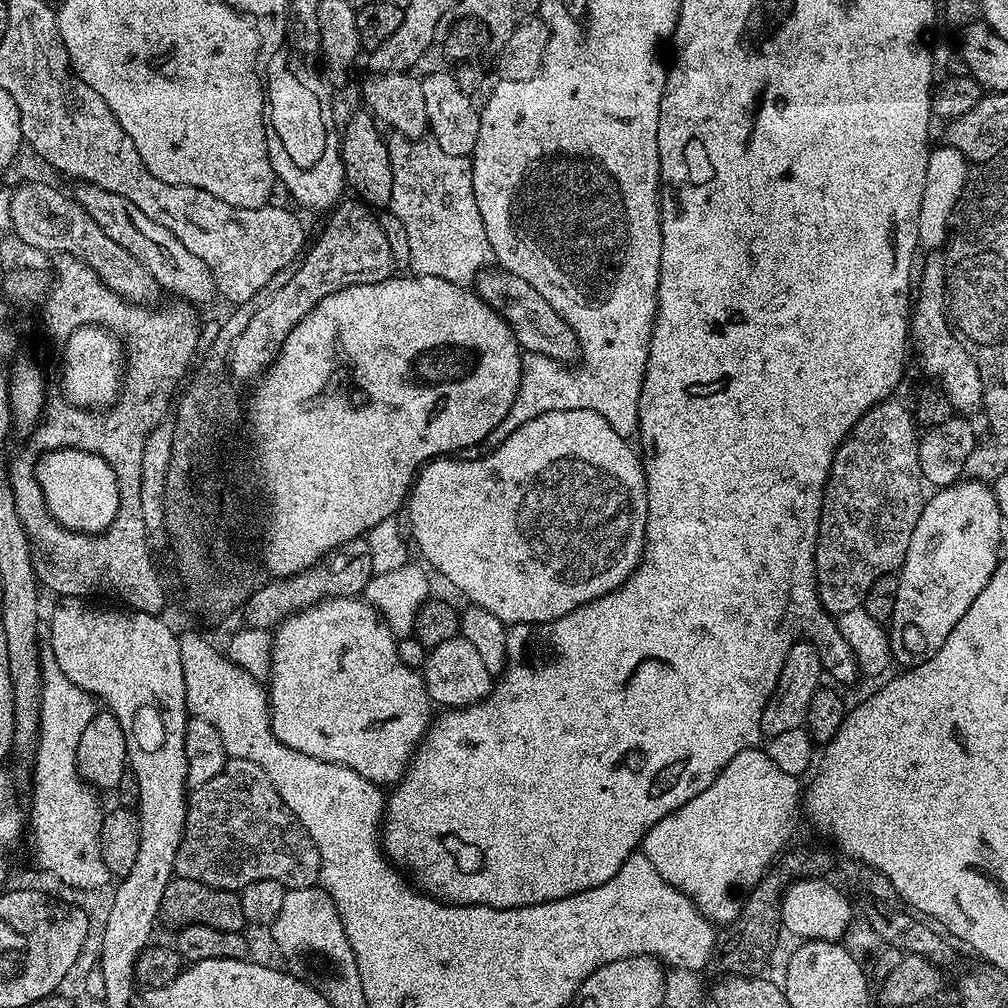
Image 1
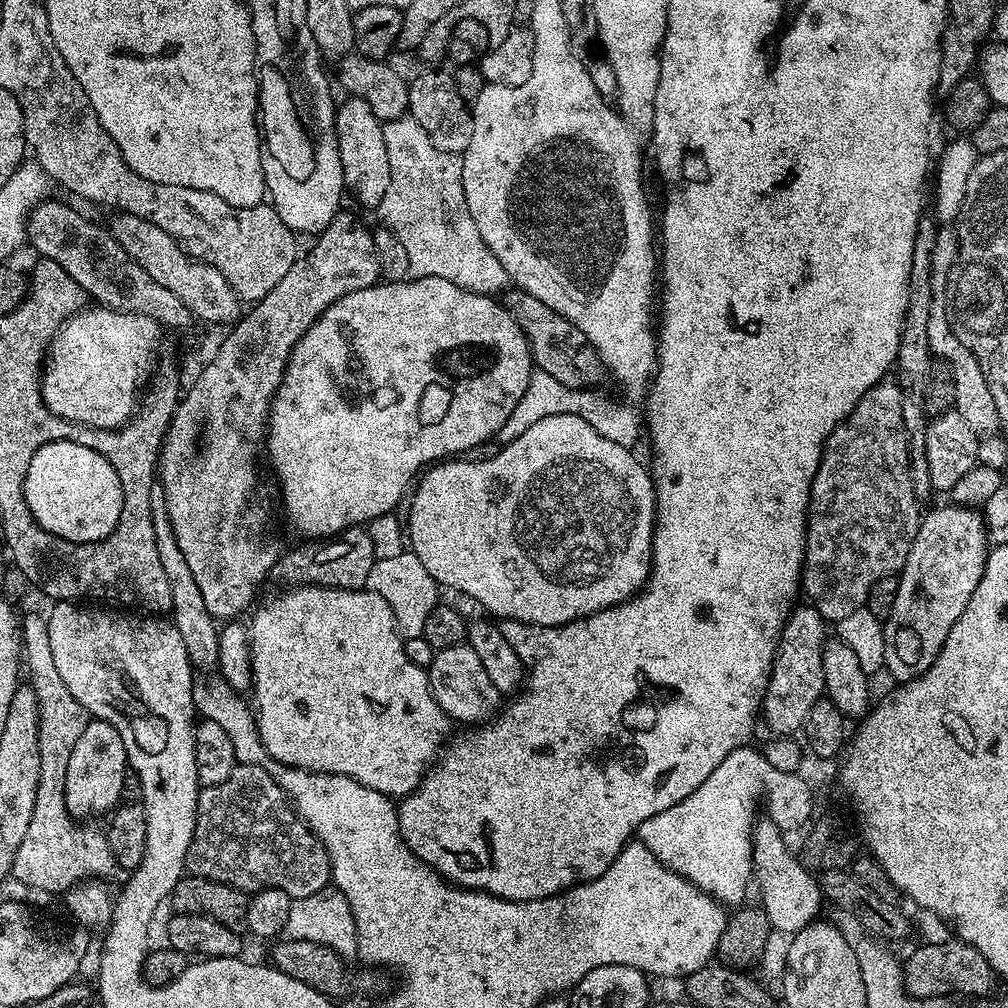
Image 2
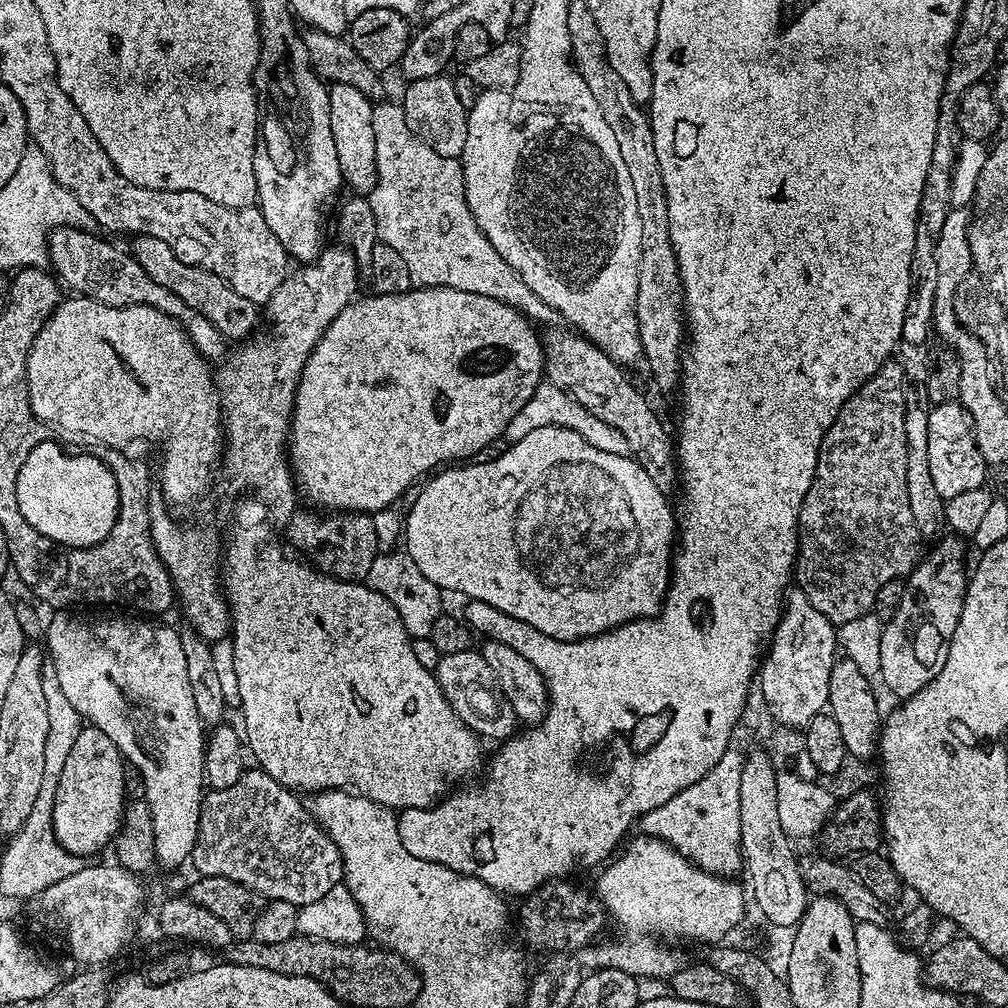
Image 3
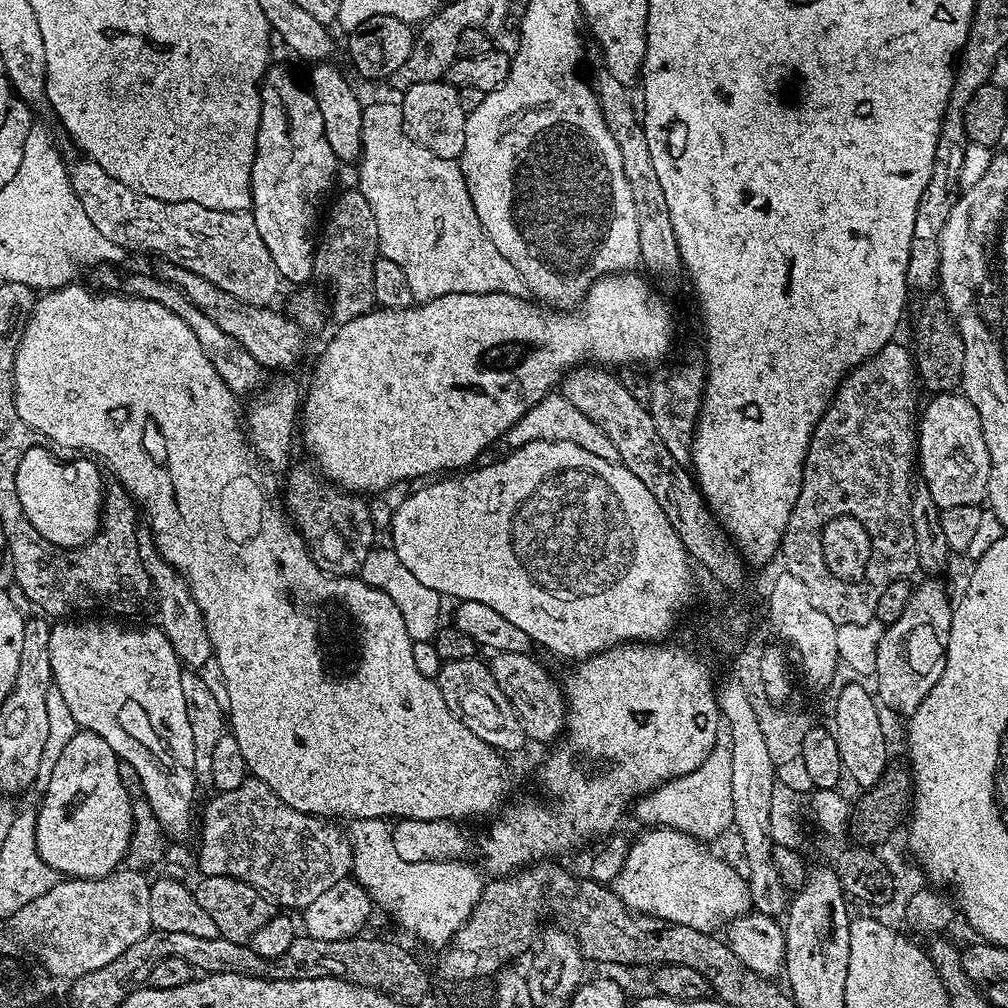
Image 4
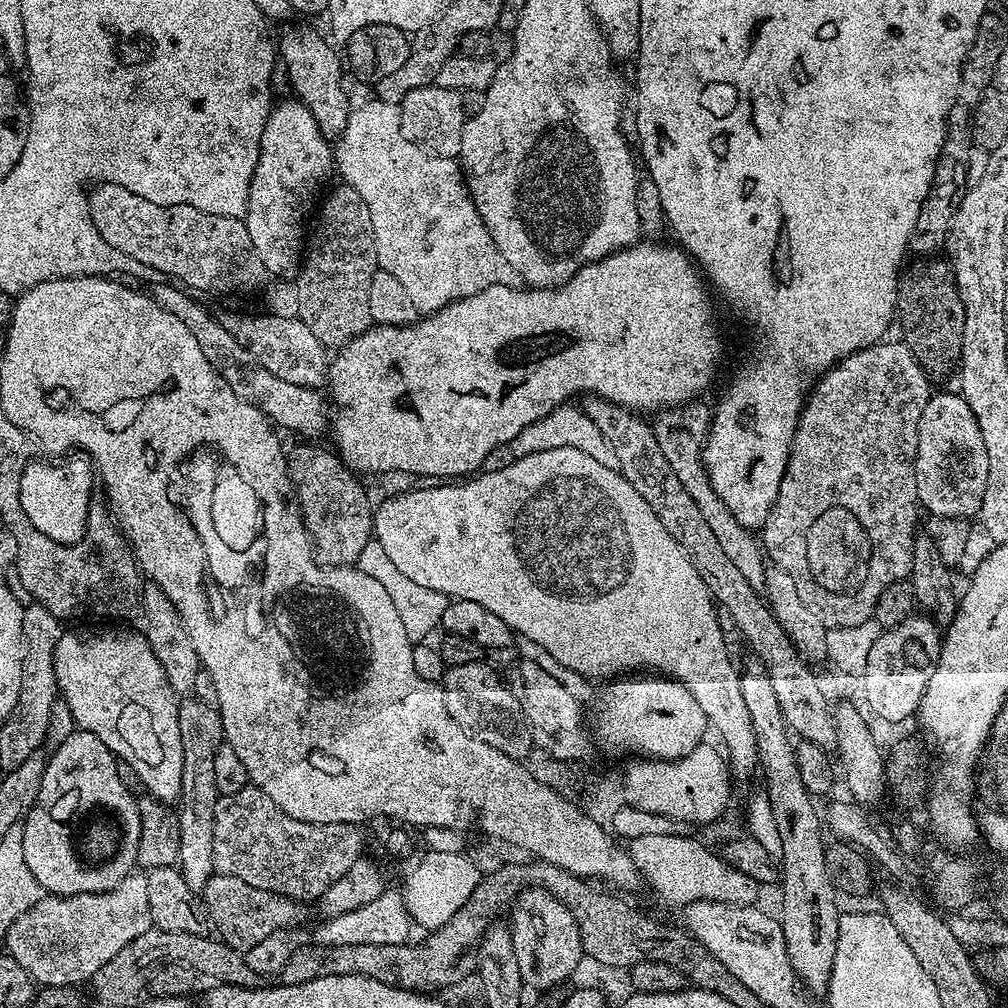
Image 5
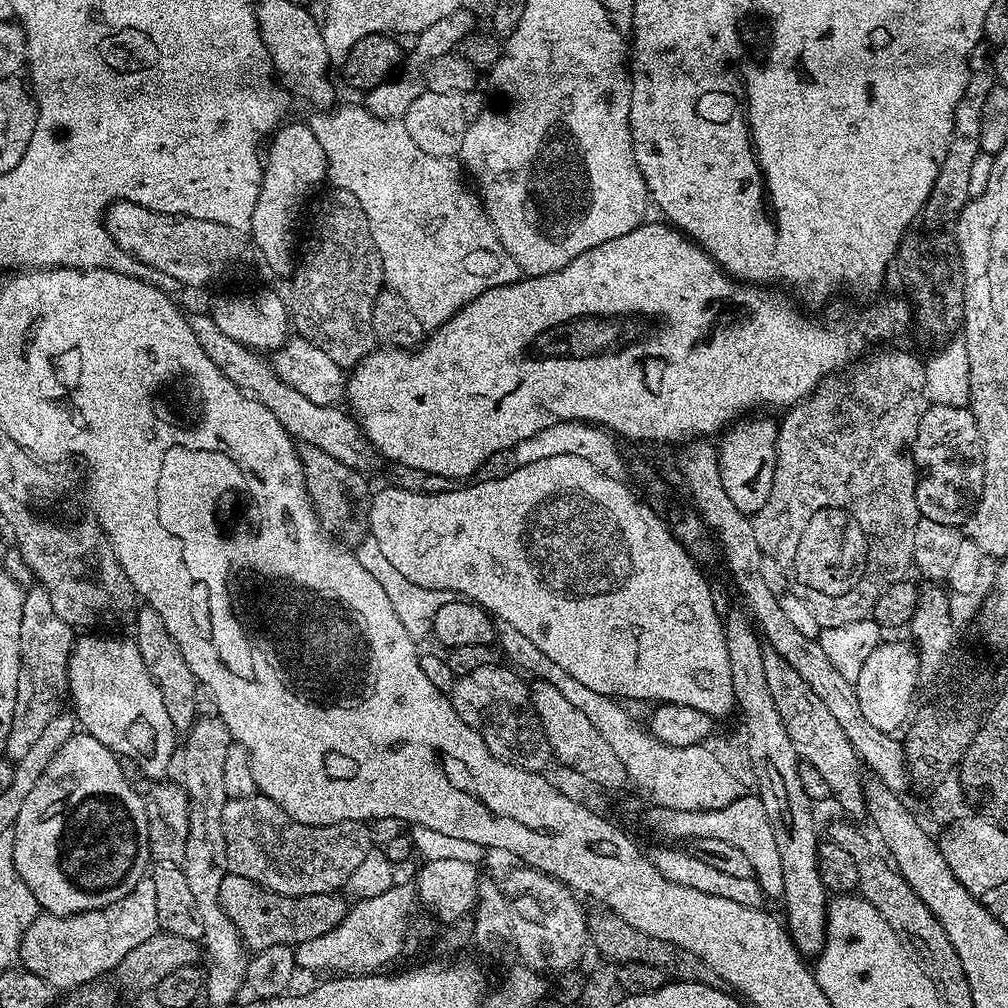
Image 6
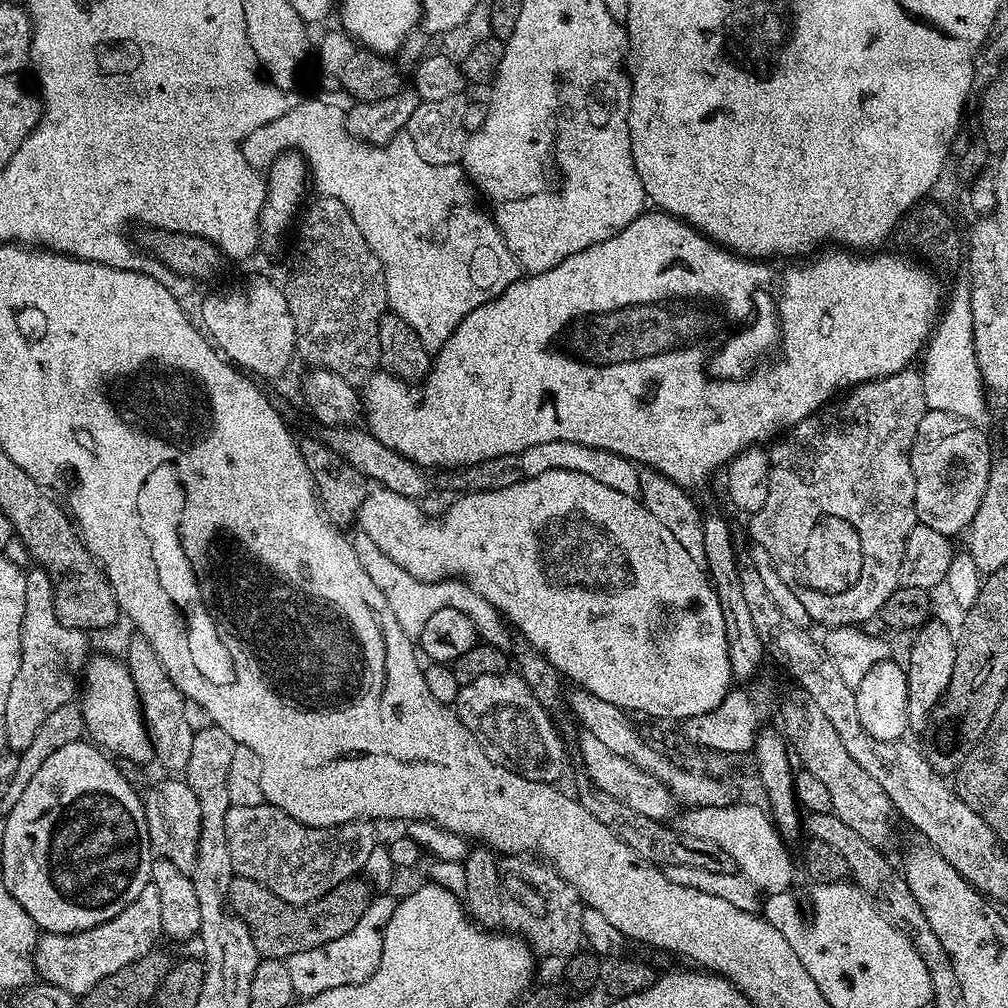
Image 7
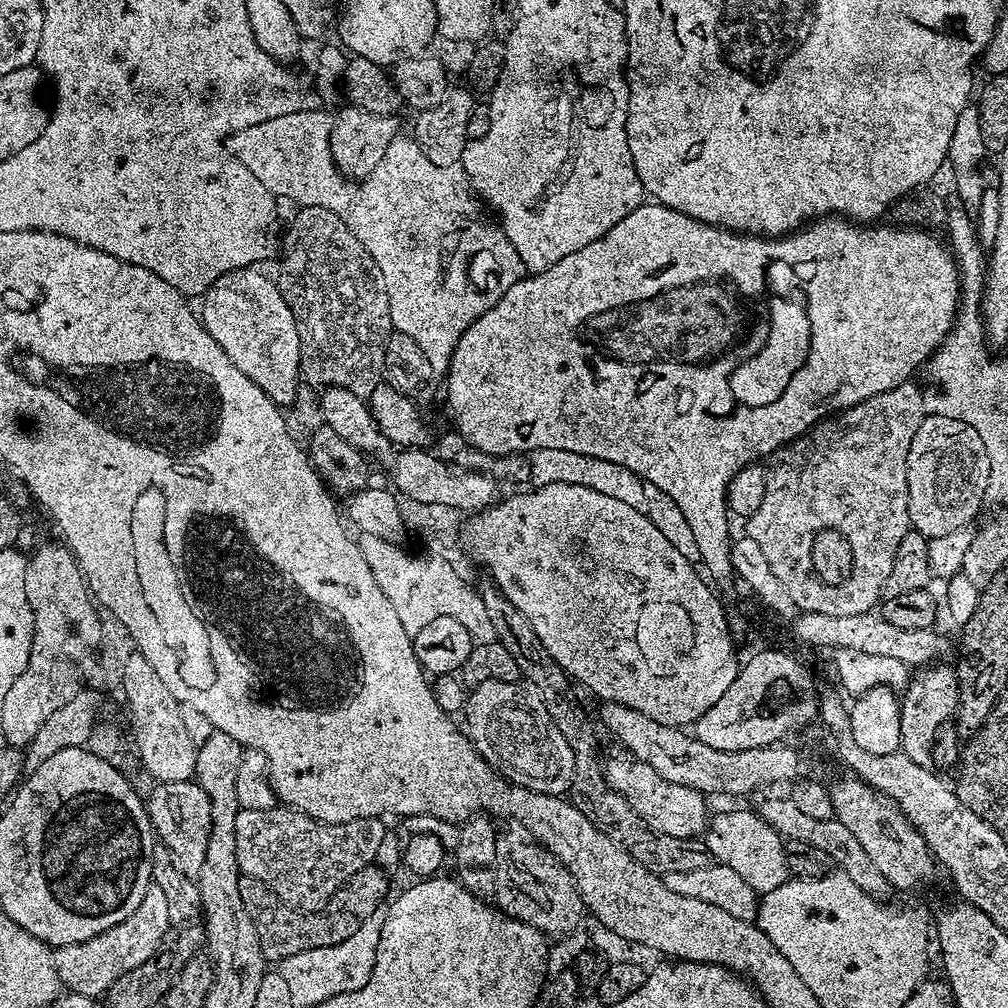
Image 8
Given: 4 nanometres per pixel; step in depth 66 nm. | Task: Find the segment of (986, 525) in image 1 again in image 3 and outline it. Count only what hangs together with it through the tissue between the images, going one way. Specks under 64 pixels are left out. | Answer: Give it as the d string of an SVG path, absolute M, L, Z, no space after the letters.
M955 535L937 539L928 557L921 559L903 581L902 598L894 614L884 624L882 666L879 679L896 698L918 694L946 666L948 647L954 638L964 605L969 573L964 572L964 548Z

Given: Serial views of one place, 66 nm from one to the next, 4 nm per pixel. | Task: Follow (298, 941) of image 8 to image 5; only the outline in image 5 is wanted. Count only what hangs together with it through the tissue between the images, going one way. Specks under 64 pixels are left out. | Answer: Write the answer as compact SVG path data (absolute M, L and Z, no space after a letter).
M213 875L209 878L202 893L202 904L211 923L218 931L219 939L243 954L249 952L258 942L262 942L270 934L295 929L295 924L304 920L303 903L279 896L266 890L258 890L258 886L250 886L250 882L242 882L242 878Z

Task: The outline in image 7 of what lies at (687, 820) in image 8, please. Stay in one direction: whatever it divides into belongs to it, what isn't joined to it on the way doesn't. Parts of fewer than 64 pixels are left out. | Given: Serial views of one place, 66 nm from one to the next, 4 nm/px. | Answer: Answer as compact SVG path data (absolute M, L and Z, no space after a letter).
M585 731L582 738L584 739L580 744L580 760L584 763L582 772L592 779L598 790L606 790L610 798L618 798L618 802L646 818L661 822L669 819L667 816L672 812L674 797L668 785L659 776L654 776L645 768L640 768L634 762L614 754L614 750L610 750L610 746L603 744L600 739L594 738L594 734Z

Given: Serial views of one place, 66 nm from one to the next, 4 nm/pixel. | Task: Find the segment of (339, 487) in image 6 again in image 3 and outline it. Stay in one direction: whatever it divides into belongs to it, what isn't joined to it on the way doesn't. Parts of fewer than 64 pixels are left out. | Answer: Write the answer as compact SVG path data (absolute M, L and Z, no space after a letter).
M297 510L287 517L288 540L296 548L305 552L307 563L319 571L335 576L337 580L353 582L367 581L370 566L381 551L378 534L374 534L371 515L363 512L332 512L311 516L308 512Z

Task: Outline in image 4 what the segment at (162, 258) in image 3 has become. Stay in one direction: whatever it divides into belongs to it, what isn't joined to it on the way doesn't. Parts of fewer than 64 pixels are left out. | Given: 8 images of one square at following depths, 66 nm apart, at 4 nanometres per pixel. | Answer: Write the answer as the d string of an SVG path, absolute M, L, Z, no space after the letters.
M161 259L159 263L160 265L154 268L155 275L167 284L173 284L178 290L182 290L182 294L186 294L186 298L190 298L190 302L194 302L194 306L198 306L198 310L206 314L206 318L212 319L221 330L226 330L230 338L238 338L238 342L242 342L242 346L246 346L246 350L254 354L261 368L288 368L291 364L299 362L300 355L304 352L305 329L291 315L283 316L282 313L275 312L275 307L272 306L250 306L234 298L234 294L218 290L214 282L206 282L206 278L182 266L165 259Z

